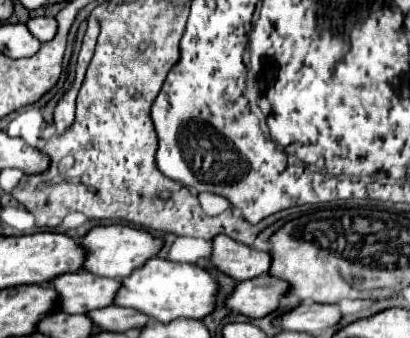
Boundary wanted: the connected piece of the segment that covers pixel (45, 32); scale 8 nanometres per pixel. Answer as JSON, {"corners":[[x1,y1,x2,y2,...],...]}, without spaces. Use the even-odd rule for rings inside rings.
{"corners":[[39,16,39,18,31,18,29,22,27,22,27,28,29,28,29,32,41,42,41,44,45,44,45,42,49,42,53,36,55,36,55,32,57,32,57,22,55,22,55,18,51,18,51,16]]}

